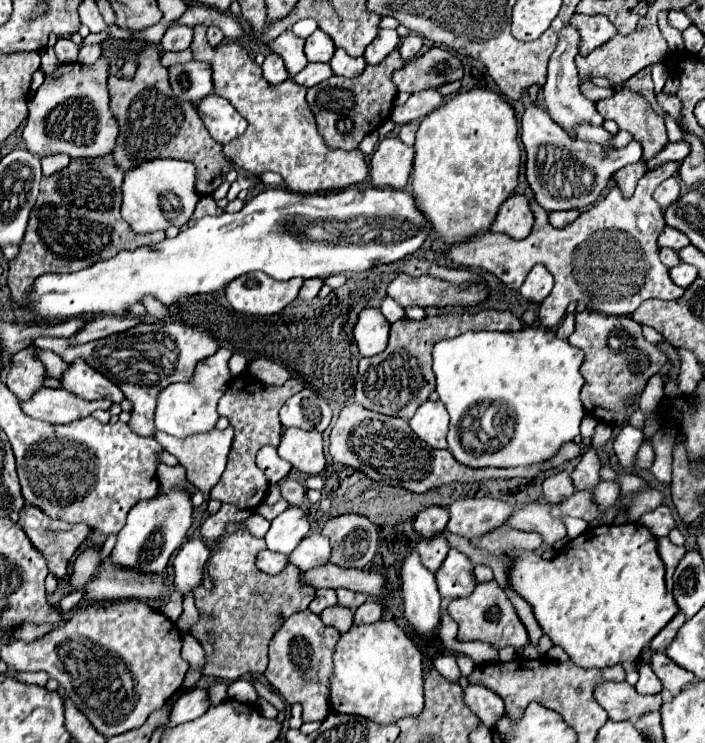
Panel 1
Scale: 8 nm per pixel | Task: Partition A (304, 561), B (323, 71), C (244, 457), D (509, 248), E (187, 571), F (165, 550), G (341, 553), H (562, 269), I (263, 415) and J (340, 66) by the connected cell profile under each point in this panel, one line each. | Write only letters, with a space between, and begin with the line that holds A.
A
B
C I
D H
E
F
G
J

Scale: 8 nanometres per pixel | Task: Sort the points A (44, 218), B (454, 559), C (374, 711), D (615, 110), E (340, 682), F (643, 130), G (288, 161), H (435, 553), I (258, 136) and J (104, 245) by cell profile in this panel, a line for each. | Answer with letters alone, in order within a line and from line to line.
A J
B
C E
D F
G I
H

